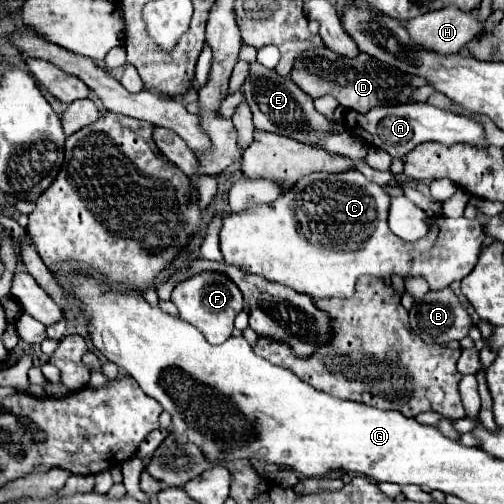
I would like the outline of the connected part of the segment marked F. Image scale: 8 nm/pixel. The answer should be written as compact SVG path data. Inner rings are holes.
M204 272L194 274L192 278L180 282L172 290L172 302L176 304L180 318L192 326L196 326L210 344L222 344L232 336L234 316L242 310L242 294L234 286L232 280L224 278L224 274Z

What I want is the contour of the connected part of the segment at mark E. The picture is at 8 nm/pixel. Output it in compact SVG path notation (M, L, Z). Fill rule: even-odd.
M258 62L250 64L250 74L244 82L244 96L252 108L254 126L258 130L276 132L276 134L294 138L298 142L314 144L314 146L320 146L318 136L314 136L314 132L342 132L338 124L330 126L330 120L326 116L322 116L320 112L316 112L312 98L308 94L304 94L290 80L290 76L280 76L280 74L276 74L276 70L268 70Z

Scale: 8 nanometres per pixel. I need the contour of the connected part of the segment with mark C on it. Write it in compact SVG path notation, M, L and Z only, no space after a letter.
M348 170L344 174L308 174L272 204L252 206L242 214L228 214L220 230L220 250L226 264L240 266L240 270L244 270L246 274L264 276L268 282L284 284L316 300L352 298L360 276L372 276L376 280L388 280L394 274L404 280L420 276L428 282L432 292L438 292L448 288L454 280L466 278L474 270L480 254L480 244L484 240L482 226L476 218L468 220L464 216L440 216L438 224L434 224L424 238L416 242L404 242L388 228L388 206L390 196L386 194L386 190L378 184L368 182L358 170Z

